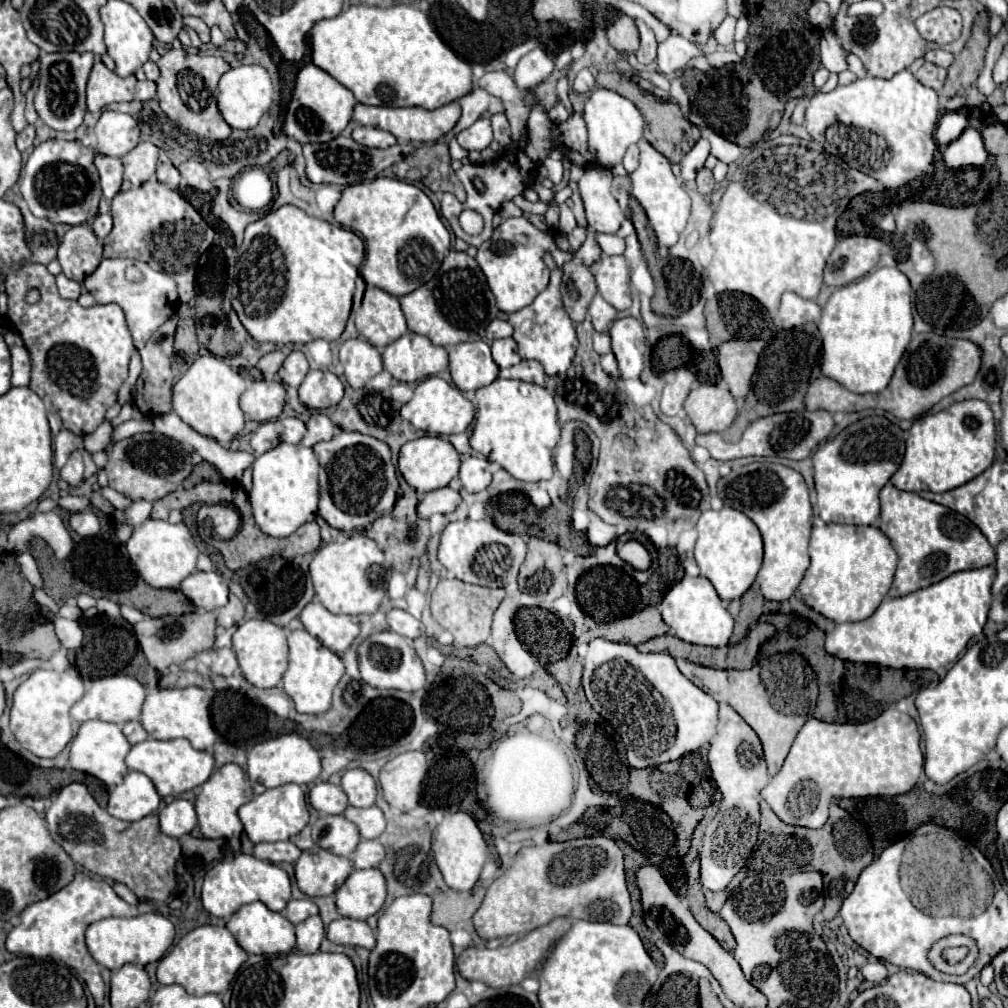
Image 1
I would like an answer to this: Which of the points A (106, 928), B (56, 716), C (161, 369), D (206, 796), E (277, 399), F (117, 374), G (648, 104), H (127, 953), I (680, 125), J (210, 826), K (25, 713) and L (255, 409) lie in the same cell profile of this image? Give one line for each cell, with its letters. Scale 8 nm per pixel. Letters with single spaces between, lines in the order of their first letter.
A H
B K
C
D J
E L
F
G I

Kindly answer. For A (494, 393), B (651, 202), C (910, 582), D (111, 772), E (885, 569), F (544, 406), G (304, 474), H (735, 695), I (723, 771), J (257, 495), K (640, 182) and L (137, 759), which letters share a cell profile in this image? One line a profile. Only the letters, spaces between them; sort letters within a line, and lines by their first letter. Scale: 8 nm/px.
A F
B K
C
D
E
G J
H
I
L

